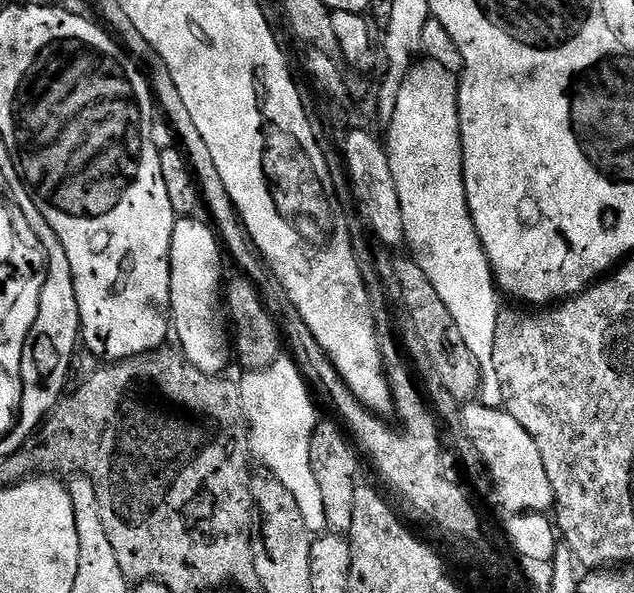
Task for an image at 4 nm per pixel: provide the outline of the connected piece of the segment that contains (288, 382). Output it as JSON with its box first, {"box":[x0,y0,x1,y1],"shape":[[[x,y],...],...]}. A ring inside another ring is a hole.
{"box":[237,357,326,533],"shape":[[[280,357],[259,371],[247,371],[244,376],[243,380],[238,380],[237,386],[247,414],[252,456],[263,466],[260,468],[266,474],[277,477],[277,481],[281,481],[281,485],[293,494],[293,501],[297,501],[297,509],[301,509],[301,517],[305,517],[307,522],[307,530],[312,533],[326,532],[321,488],[309,465],[309,441],[315,432],[317,416],[316,400],[306,379],[290,357]]]}

